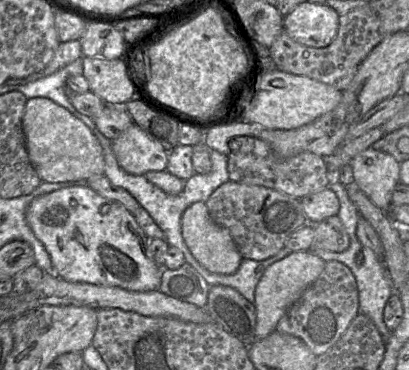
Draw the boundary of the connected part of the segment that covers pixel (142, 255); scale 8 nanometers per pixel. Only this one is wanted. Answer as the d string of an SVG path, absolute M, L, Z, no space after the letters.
M69 186L34 198L26 209L26 220L49 254L53 272L65 281L138 292L159 288L162 269L148 257L147 237L133 214L120 202L102 197L89 186Z

